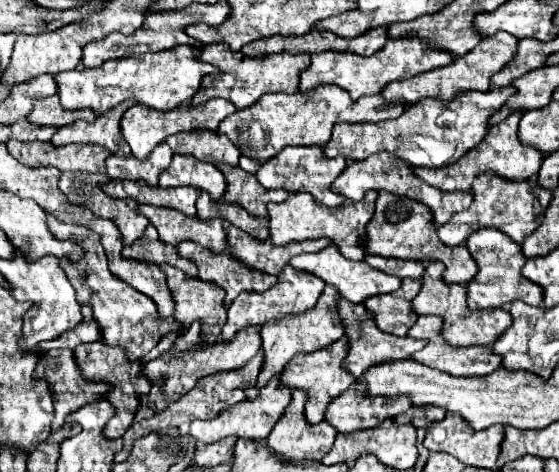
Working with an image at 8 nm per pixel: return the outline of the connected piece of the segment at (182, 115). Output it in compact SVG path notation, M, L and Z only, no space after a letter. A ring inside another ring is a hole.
M212 99L208 103L202 105L178 105L170 111L158 111L158 109L150 109L144 105L132 105L124 117L122 117L122 133L124 139L128 141L128 145L132 147L132 155L138 159L148 157L148 153L166 137L174 135L174 133L182 133L182 131L194 131L194 129L210 129L216 131L220 121L226 119L228 115L232 115L236 111L236 107L230 101L224 99Z

